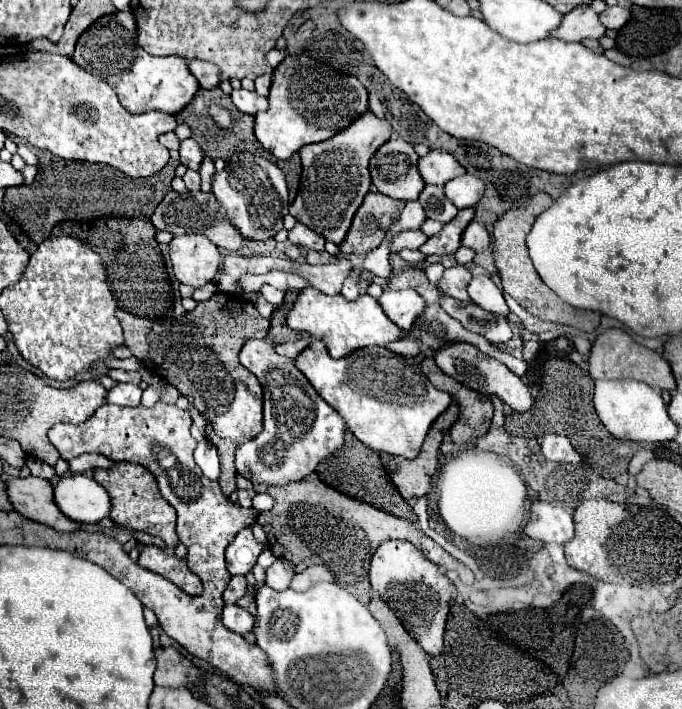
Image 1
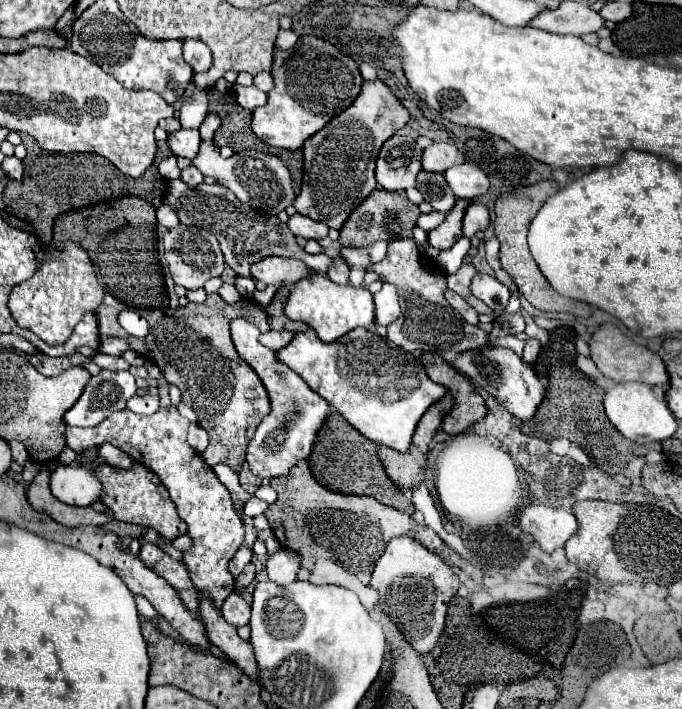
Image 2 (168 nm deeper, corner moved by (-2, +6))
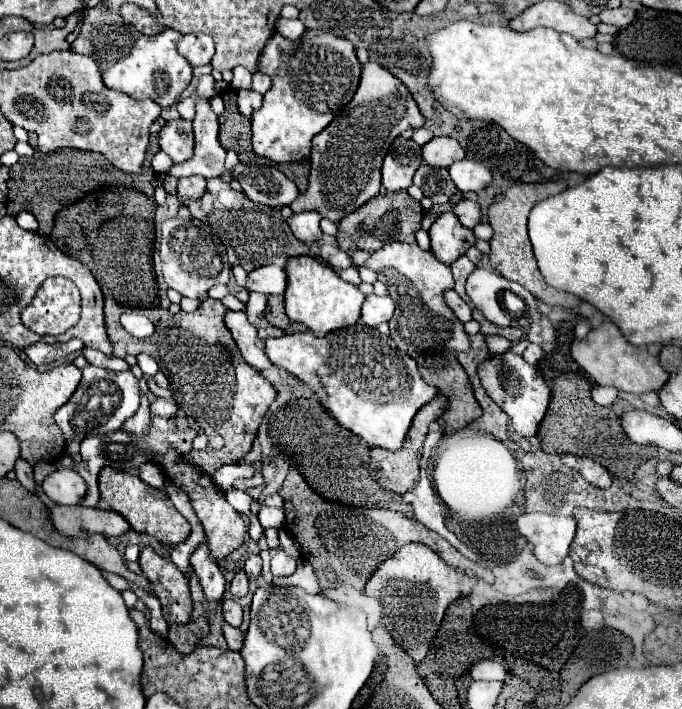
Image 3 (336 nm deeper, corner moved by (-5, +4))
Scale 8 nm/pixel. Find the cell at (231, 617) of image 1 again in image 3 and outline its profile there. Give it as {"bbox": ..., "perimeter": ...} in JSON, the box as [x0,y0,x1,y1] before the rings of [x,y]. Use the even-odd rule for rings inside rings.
{"bbox":[223,600,243,628],"perimeter":[[[223,600],[223,618],[233,626],[239,628],[241,620],[243,620],[243,610],[241,604],[235,600]]]}

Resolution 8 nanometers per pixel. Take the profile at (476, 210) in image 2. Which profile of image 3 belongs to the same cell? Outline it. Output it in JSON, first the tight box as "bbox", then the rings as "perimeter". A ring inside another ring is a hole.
{"bbox":[453,200,481,228],"perimeter":[[[459,200],[453,204],[453,214],[457,214],[459,222],[465,228],[473,228],[477,222],[481,222],[481,210],[477,202],[471,200]]]}

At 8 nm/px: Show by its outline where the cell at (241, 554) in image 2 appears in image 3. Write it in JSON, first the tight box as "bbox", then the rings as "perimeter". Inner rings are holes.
{"bbox":[229,570,247,598],"perimeter":[[[243,570],[235,572],[235,578],[233,578],[229,590],[231,590],[231,594],[233,594],[235,598],[243,598],[243,596],[247,594],[247,576],[245,576]]]}

